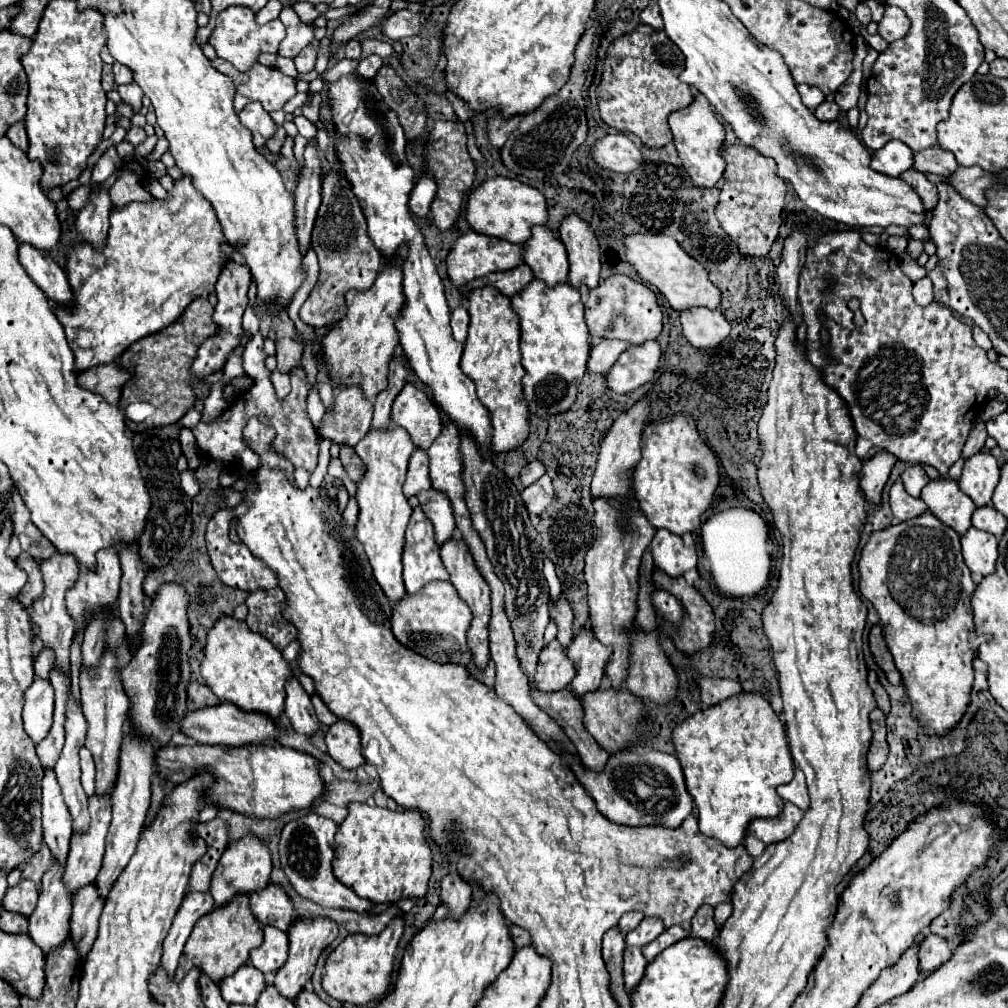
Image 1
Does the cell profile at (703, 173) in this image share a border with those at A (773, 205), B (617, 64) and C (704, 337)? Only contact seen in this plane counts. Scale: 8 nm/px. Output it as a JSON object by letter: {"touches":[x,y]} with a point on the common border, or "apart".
{"A":{"touches":[725,164]},"B":{"touches":[674,111]},"C":"apart"}

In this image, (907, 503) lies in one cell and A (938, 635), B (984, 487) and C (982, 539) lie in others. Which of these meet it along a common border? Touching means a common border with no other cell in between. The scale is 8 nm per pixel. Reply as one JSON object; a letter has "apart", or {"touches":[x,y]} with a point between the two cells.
{"A":{"touches":[920,513]},"B":"apart","C":"apart"}

